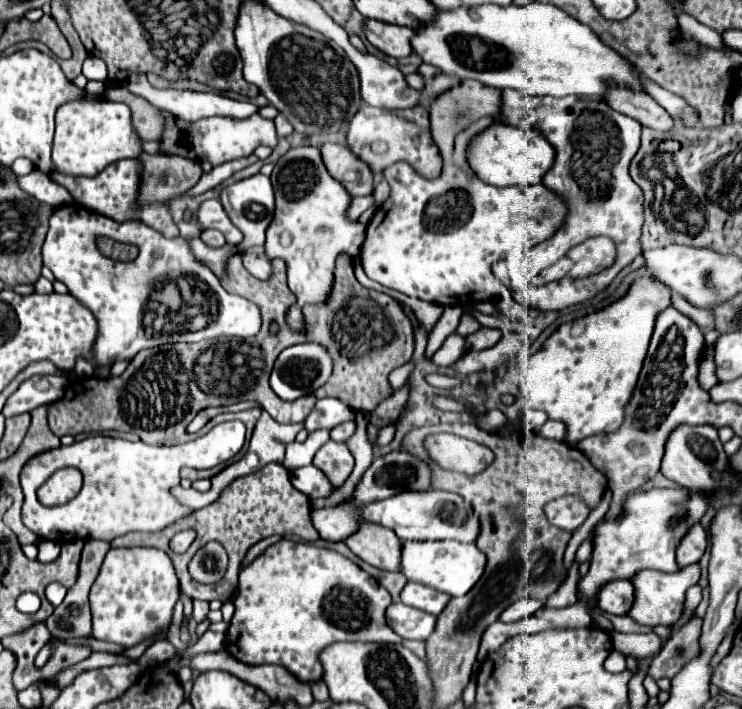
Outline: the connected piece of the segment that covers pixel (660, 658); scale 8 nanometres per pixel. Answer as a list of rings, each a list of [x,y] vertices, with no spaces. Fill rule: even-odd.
[[[701,617],[691,619],[687,625],[683,625],[679,631],[671,635],[671,639],[661,647],[661,651],[651,659],[647,675],[651,675],[655,681],[667,677],[675,677],[675,673],[691,661],[699,653],[699,631],[701,631]]]

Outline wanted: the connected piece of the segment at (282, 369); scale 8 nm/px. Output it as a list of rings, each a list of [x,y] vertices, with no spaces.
[[[299,343],[279,353],[275,367],[271,371],[269,385],[281,399],[299,399],[301,395],[313,393],[321,385],[325,385],[327,379],[331,377],[331,371],[333,371],[333,359],[321,343]]]

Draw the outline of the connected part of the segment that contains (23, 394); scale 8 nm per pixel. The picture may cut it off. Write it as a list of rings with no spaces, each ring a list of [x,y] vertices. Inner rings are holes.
[[[39,375],[29,381],[25,381],[5,403],[3,415],[13,417],[19,413],[31,413],[35,407],[49,405],[53,401],[59,401],[65,393],[67,379],[55,377],[55,375]]]

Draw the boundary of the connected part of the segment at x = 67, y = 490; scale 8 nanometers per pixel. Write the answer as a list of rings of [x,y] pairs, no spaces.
[[[73,467],[59,469],[51,479],[37,491],[39,501],[45,506],[61,505],[73,499],[81,489],[81,471]]]

